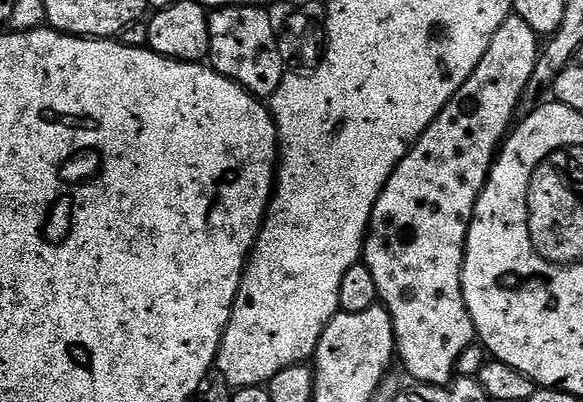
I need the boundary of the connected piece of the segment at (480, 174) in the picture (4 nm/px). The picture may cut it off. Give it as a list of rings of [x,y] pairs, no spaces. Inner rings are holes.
[[[520,17],[506,18],[504,24],[500,24],[500,28],[496,28],[496,36],[492,36],[492,44],[488,44],[488,52],[484,52],[484,56],[480,60],[480,64],[476,64],[472,76],[468,76],[468,80],[464,80],[464,84],[458,89],[456,96],[452,96],[452,100],[448,100],[448,104],[438,113],[436,120],[432,120],[430,127],[414,143],[414,147],[404,156],[404,160],[400,160],[400,164],[392,172],[388,184],[376,200],[376,208],[370,217],[370,227],[366,229],[364,264],[368,268],[368,272],[372,272],[372,280],[376,280],[378,302],[385,306],[392,316],[397,361],[399,363],[402,361],[403,368],[414,377],[415,383],[424,386],[447,385],[455,377],[454,369],[456,368],[456,360],[460,358],[460,352],[464,352],[464,348],[475,345],[476,335],[472,316],[464,304],[464,292],[462,291],[462,265],[466,255],[466,237],[478,198],[482,194],[482,189],[486,186],[486,179],[490,177],[490,167],[493,166],[494,159],[515,121],[524,87],[527,86],[528,80],[532,76],[532,68],[536,68],[539,53],[540,36],[537,32],[528,28],[528,24],[524,24],[524,20]]]

